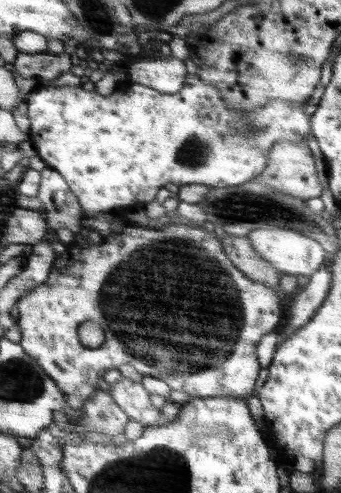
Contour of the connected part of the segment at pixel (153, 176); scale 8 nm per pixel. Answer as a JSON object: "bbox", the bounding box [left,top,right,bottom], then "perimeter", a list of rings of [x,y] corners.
{"bbox":[26,74,310,221],"perimeter":[[[188,74],[186,82],[182,86],[182,90],[175,94],[164,95],[160,91],[153,90],[153,87],[144,86],[141,84],[132,84],[130,88],[124,90],[124,94],[118,98],[118,92],[112,92],[110,96],[101,96],[96,91],[86,92],[80,85],[61,85],[49,86],[45,83],[36,85],[26,96],[28,104],[28,118],[30,120],[30,129],[28,138],[32,144],[36,146],[36,154],[40,155],[47,167],[56,170],[63,178],[70,191],[76,195],[82,212],[88,221],[101,212],[122,213],[129,208],[141,208],[146,206],[146,203],[158,198],[158,194],[162,194],[164,184],[172,182],[174,184],[207,184],[213,188],[226,188],[226,186],[238,186],[248,181],[253,181],[262,174],[269,165],[270,150],[276,145],[276,142],[304,142],[310,138],[310,117],[306,115],[306,107],[310,104],[310,100],[304,100],[299,104],[291,104],[282,100],[270,100],[261,108],[254,108],[250,112],[245,110],[236,110],[231,108],[222,98],[221,90],[216,85],[210,85],[205,80],[198,77],[196,74]]]}

